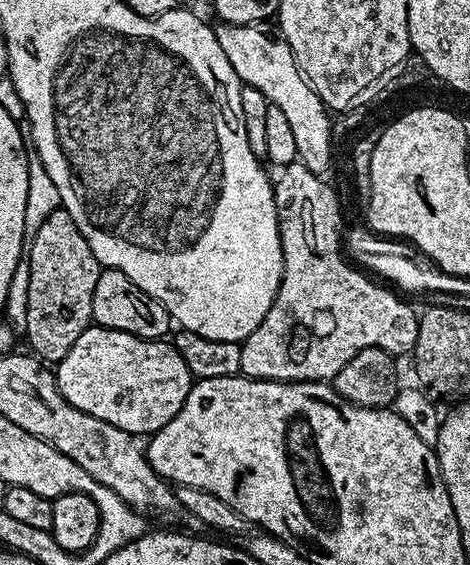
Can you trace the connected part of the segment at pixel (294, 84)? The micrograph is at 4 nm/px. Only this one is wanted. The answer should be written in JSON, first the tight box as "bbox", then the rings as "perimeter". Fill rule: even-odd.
{"bbox":[216,22,335,175],"perimeter":[[[255,22],[246,26],[218,25],[216,32],[219,48],[227,52],[227,60],[231,60],[231,68],[235,68],[242,83],[259,88],[269,105],[280,108],[283,116],[287,116],[287,121],[291,123],[291,133],[295,135],[295,148],[300,162],[311,172],[324,175],[333,158],[335,145],[331,112],[299,72],[287,40],[276,29],[268,30],[267,27]]]}

